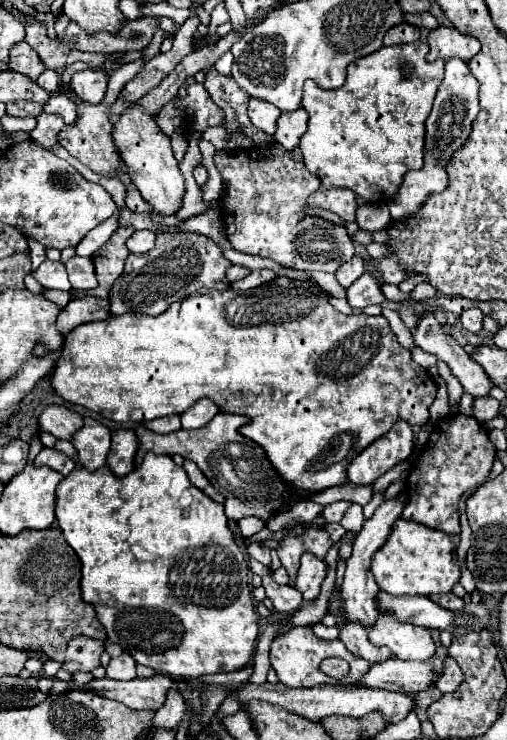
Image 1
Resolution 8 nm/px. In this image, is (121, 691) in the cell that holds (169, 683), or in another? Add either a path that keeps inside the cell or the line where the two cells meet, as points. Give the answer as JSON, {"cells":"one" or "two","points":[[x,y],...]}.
{"cells":"one","points":[[145,684]]}

